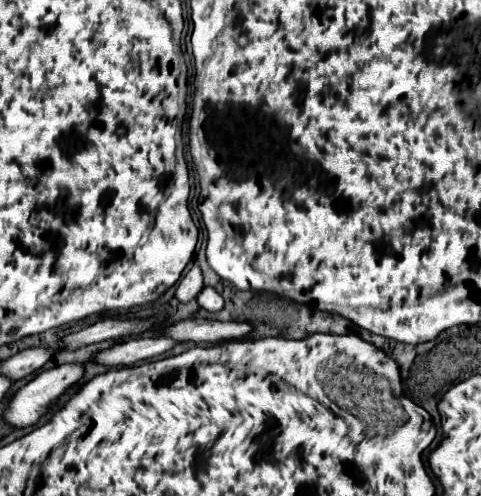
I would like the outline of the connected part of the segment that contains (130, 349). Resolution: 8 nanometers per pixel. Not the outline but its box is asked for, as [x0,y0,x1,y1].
[94,335,180,367]

